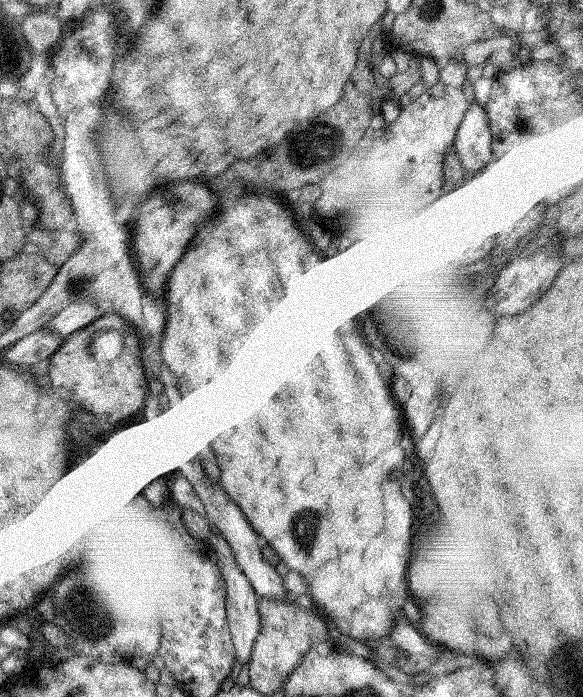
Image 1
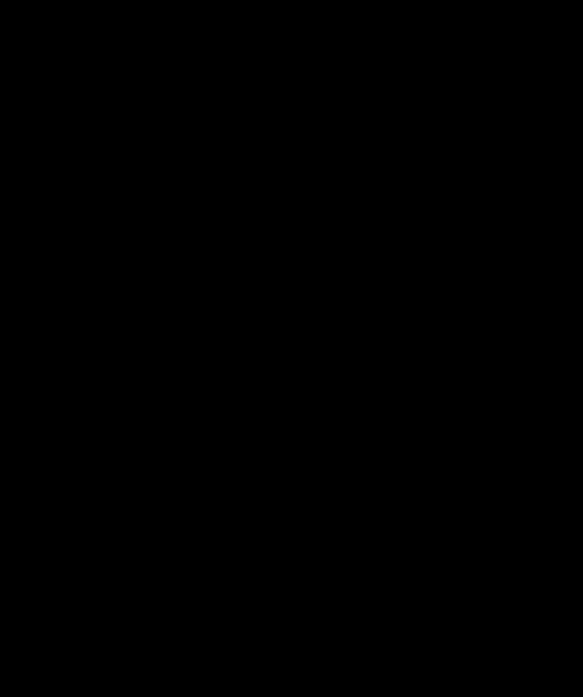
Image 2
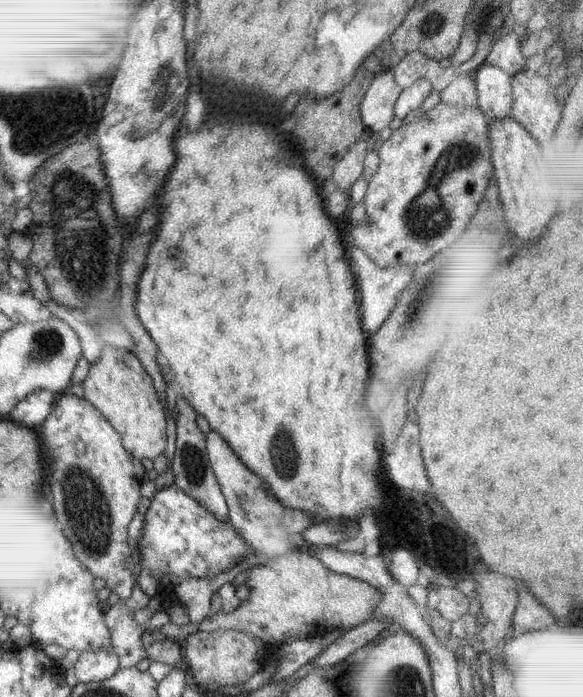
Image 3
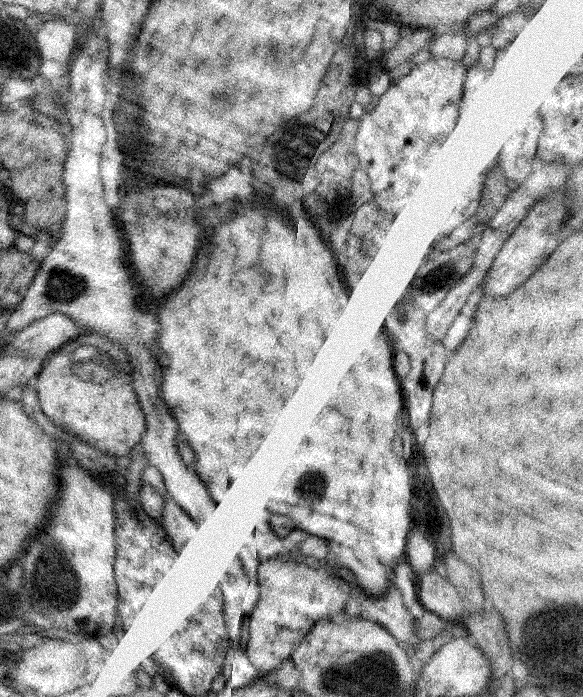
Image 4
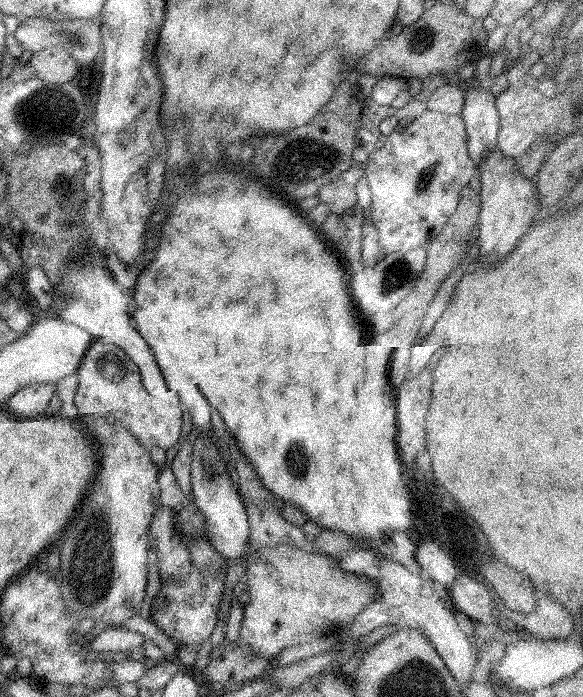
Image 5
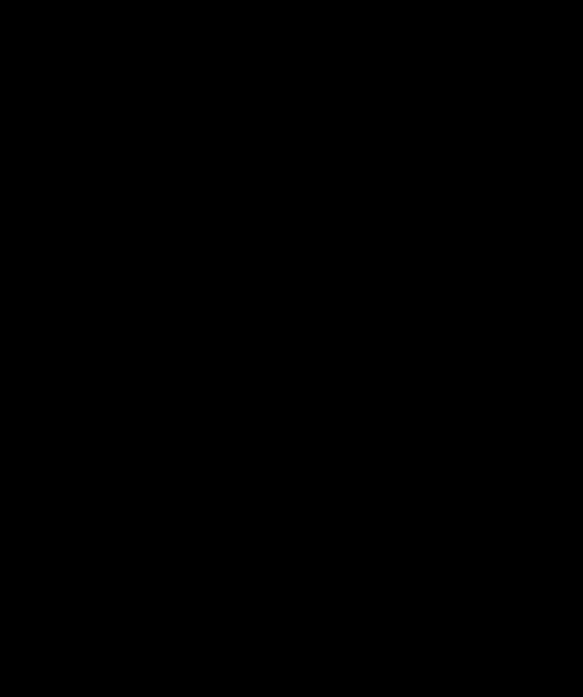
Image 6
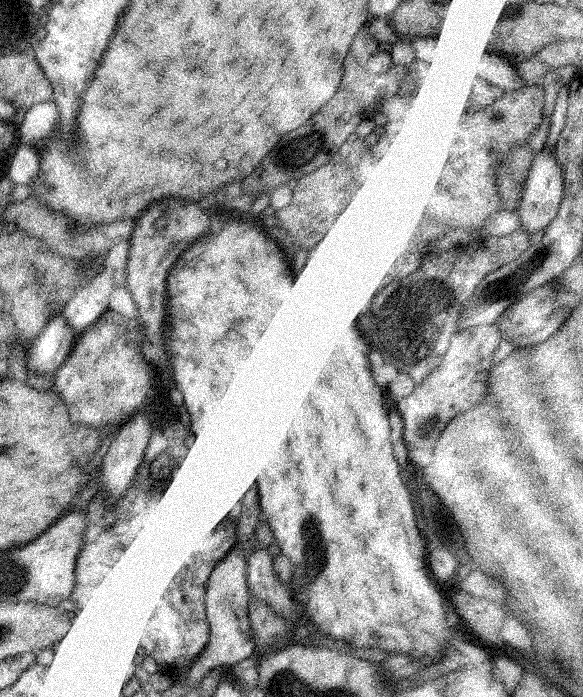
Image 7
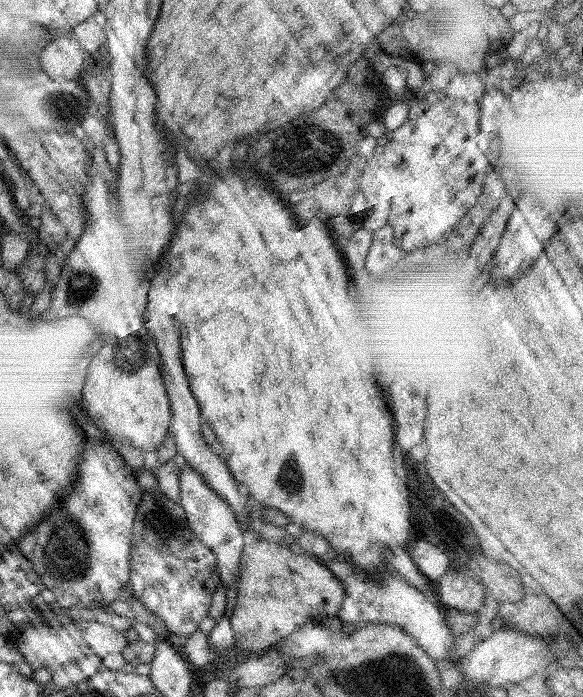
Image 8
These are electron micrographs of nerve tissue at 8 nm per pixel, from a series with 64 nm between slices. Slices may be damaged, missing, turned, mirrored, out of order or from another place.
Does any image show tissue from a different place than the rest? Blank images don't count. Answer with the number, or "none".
none

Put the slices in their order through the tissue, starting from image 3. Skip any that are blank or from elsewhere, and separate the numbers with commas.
3, 5, 8, 4, 1, 7

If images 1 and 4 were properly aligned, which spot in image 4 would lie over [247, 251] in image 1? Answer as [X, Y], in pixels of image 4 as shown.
[255, 289]

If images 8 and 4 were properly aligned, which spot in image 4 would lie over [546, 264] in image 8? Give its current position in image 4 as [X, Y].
[549, 265]

